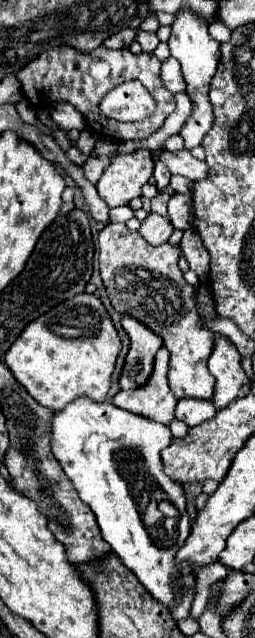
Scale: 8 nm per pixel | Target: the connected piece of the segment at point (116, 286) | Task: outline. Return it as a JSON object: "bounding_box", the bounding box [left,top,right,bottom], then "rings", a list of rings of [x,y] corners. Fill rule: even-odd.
{"bounding_box":[99,223,215,399],"rings":[[[109,223],[99,233],[99,265],[101,279],[117,313],[129,315],[151,327],[163,339],[169,351],[169,387],[175,397],[211,399],[215,379],[207,369],[215,333],[207,331],[195,307],[195,287],[183,279],[177,267],[183,255],[181,245],[149,245],[137,231],[129,231],[123,223]]]}

